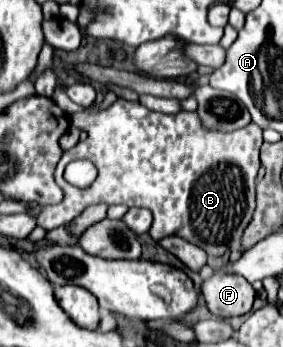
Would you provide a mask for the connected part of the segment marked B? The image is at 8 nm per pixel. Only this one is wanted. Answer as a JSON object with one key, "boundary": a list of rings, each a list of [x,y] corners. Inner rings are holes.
{"boundary":[[[117,99],[111,107],[99,113],[73,113],[71,123],[87,131],[87,139],[65,151],[57,163],[55,181],[63,189],[63,201],[57,205],[41,207],[37,215],[37,227],[49,231],[67,225],[93,203],[123,203],[127,207],[147,207],[153,213],[153,227],[149,233],[155,241],[167,235],[179,235],[203,247],[211,257],[221,257],[229,249],[229,241],[243,235],[255,211],[255,177],[259,171],[259,147],[263,141],[261,129],[255,123],[249,123],[247,127],[231,133],[209,131],[201,125],[197,113],[181,111],[175,115],[163,115],[149,111],[139,101],[127,99]],[[75,159],[89,159],[99,169],[95,183],[87,189],[77,189],[63,179],[65,165]]]}

